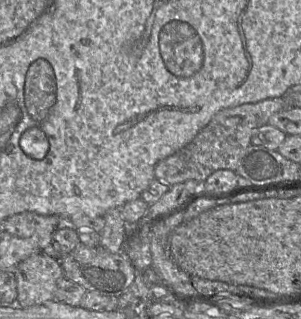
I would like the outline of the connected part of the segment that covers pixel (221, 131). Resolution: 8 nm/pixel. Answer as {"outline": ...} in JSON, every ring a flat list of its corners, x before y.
{"outline":[[265,99,219,111,190,143,156,164,155,178,171,186,187,180,203,183,219,169,235,171,241,156,251,144,253,132,268,124,269,118,282,108,284,108,283,99]]}

